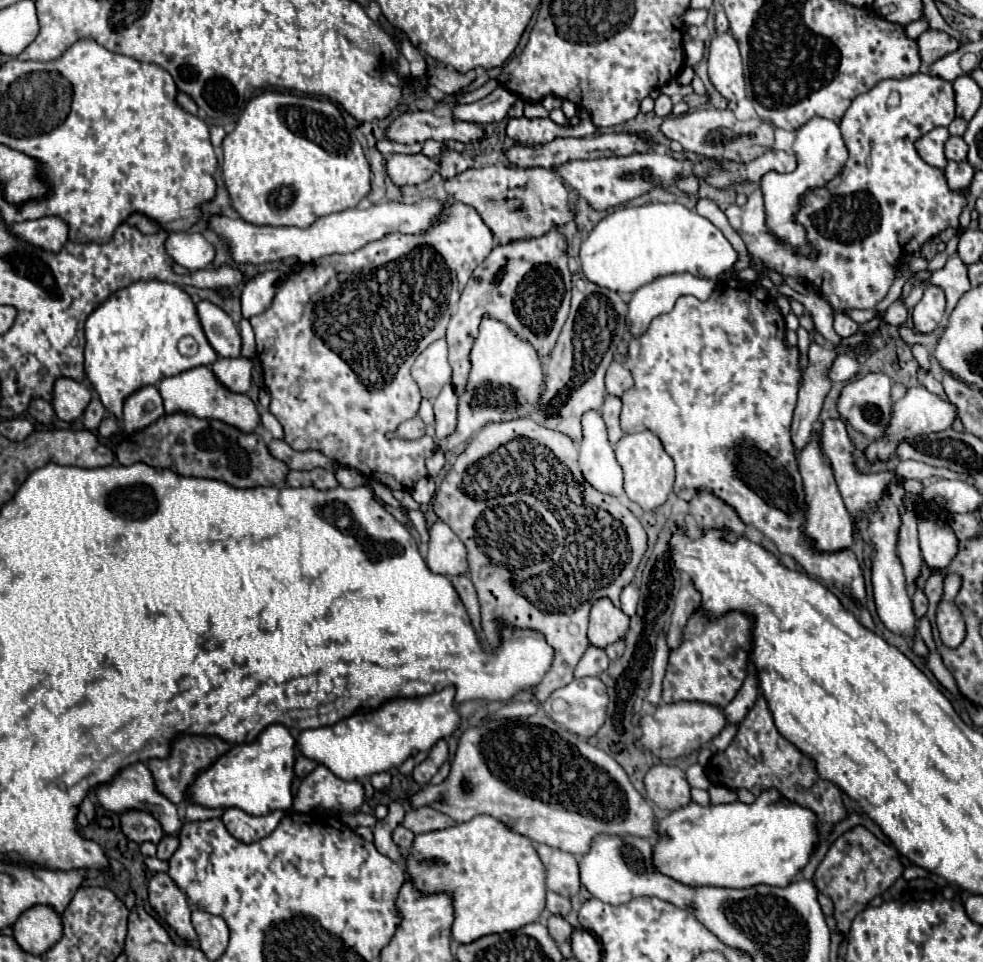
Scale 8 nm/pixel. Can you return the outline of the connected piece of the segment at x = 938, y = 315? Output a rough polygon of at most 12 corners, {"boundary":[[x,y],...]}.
{"boundary":[[927,284],[913,308],[913,324],[931,334],[945,312],[945,292]]}

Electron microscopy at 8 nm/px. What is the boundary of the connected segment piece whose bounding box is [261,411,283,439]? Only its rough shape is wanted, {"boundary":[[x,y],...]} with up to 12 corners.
{"boundary":[[264,412],[262,425],[273,438],[283,439],[283,428],[270,412]]}

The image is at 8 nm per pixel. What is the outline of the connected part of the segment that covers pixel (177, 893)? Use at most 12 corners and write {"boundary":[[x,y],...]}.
{"boundary":[[165,872],[149,880],[151,908],[193,942],[187,896]]}

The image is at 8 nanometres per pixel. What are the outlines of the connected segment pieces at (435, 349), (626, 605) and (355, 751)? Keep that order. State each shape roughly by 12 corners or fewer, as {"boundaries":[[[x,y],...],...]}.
{"boundaries":[[[447,342],[427,346],[411,368],[423,398],[451,380]],[[637,586],[621,590],[621,610],[633,616],[637,610]],[[453,686],[393,698],[295,744],[343,780],[431,750],[459,726]]]}

